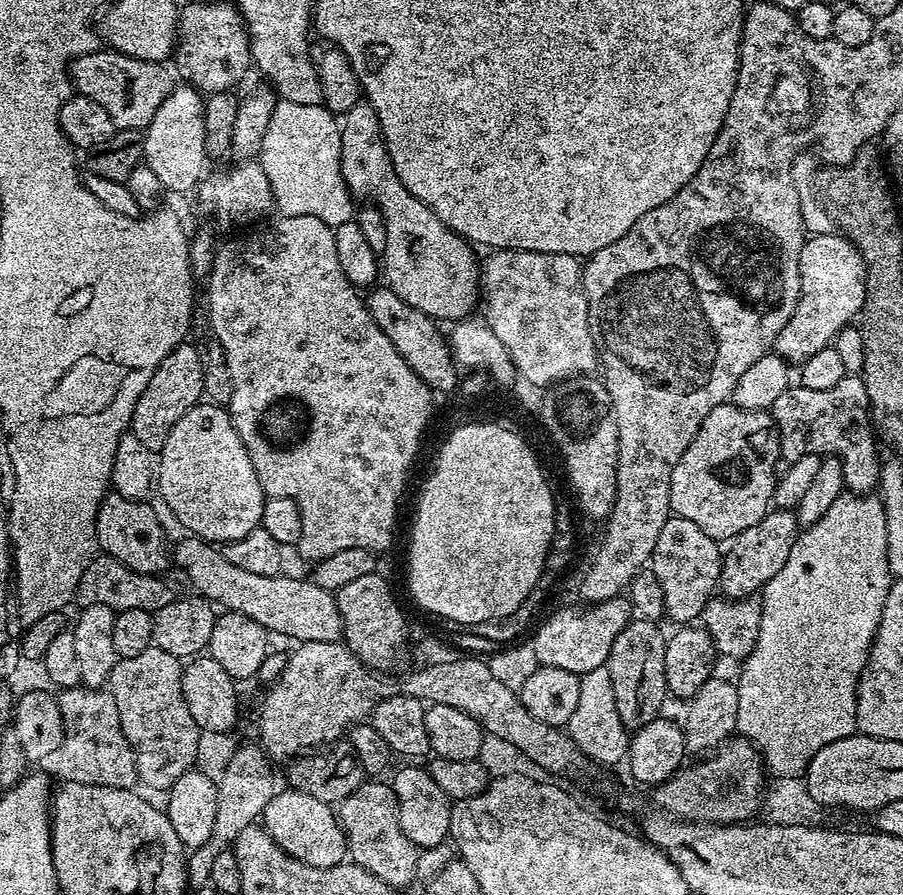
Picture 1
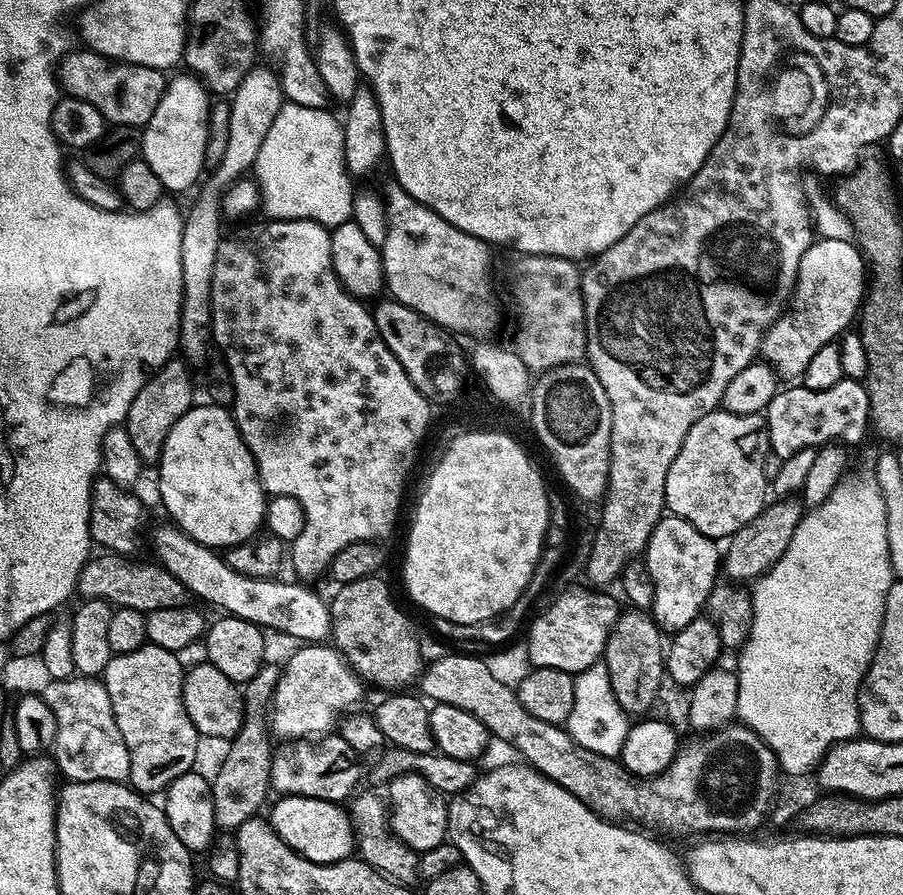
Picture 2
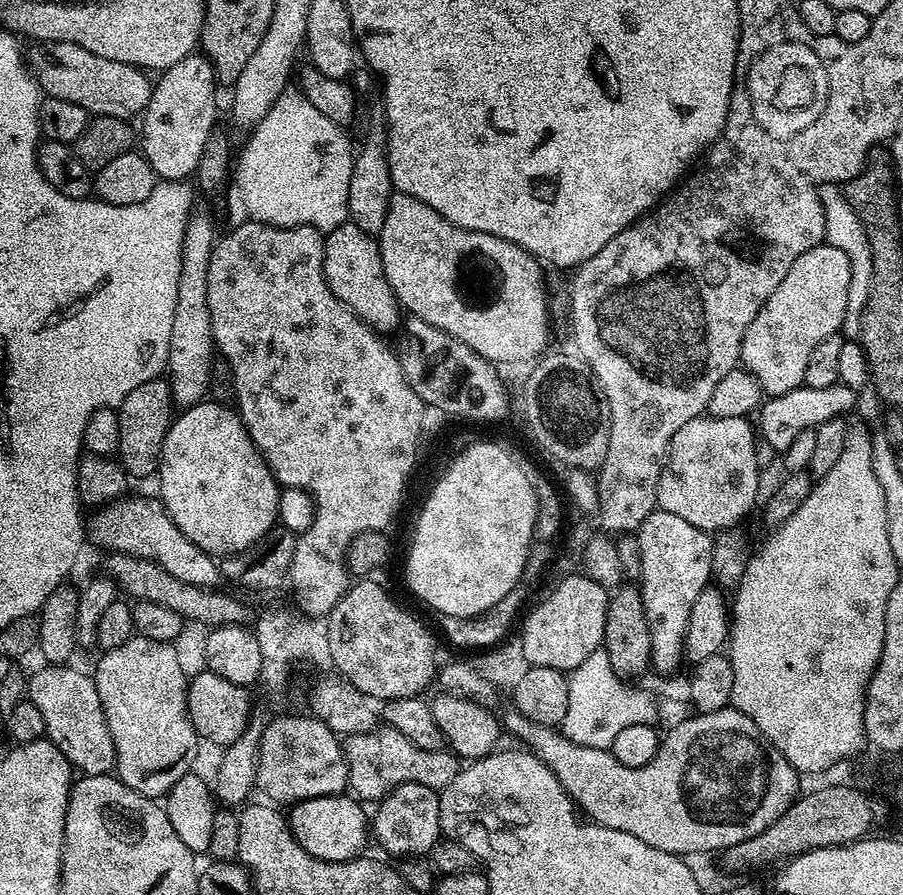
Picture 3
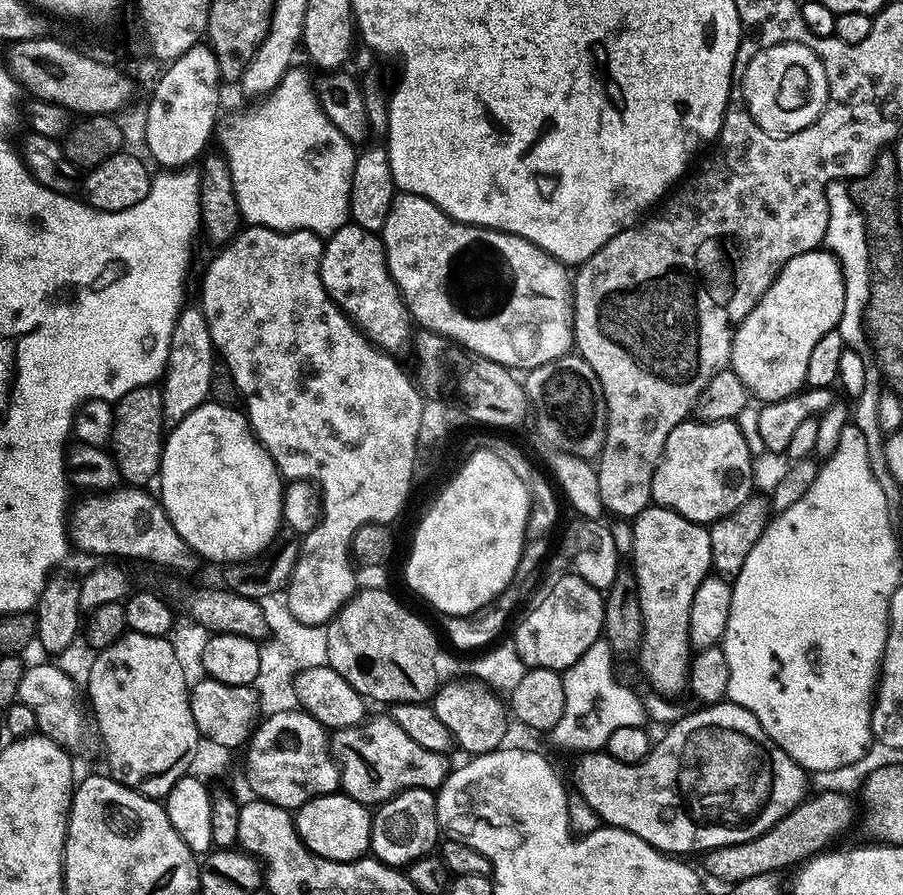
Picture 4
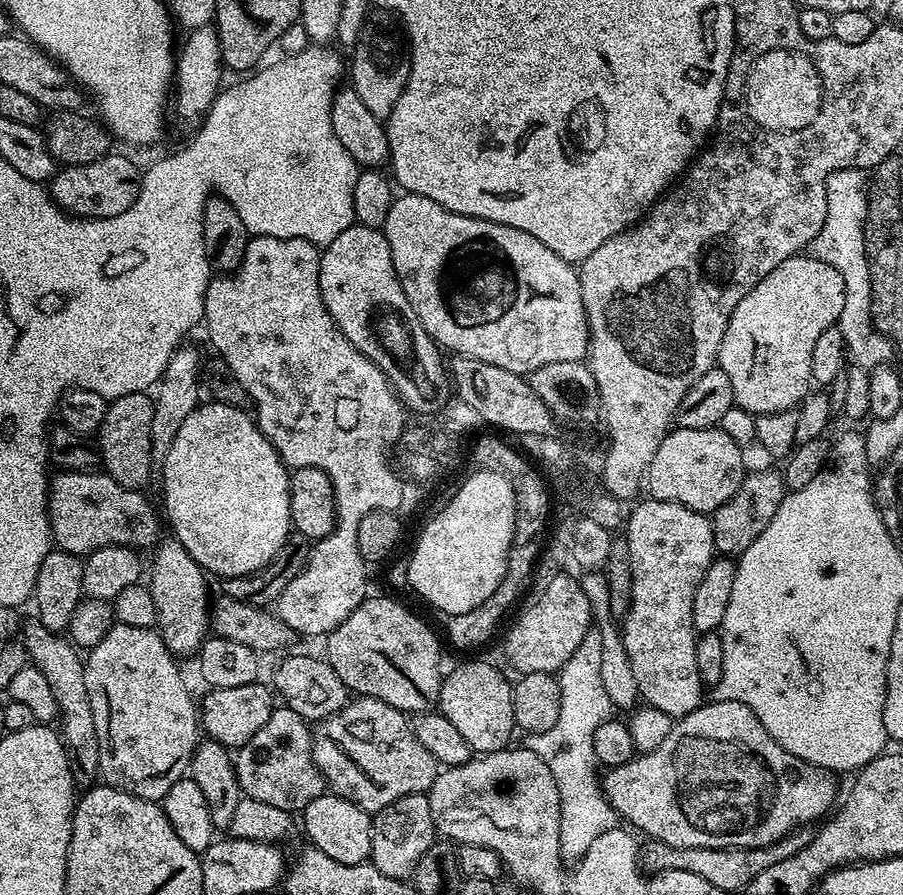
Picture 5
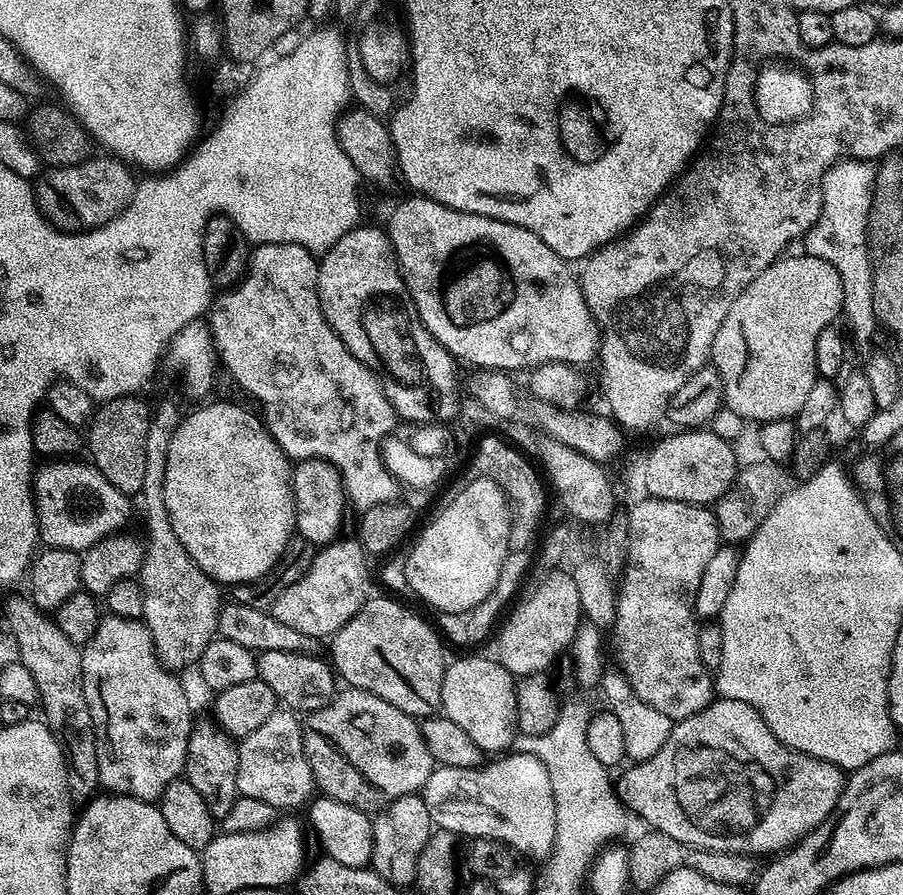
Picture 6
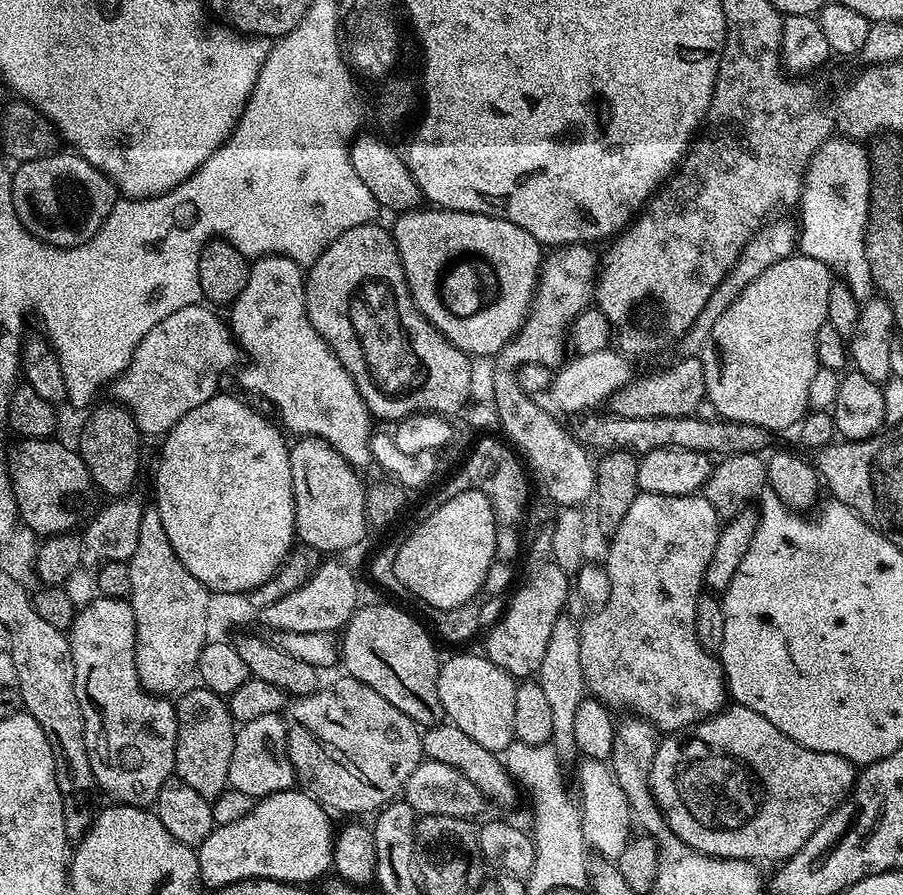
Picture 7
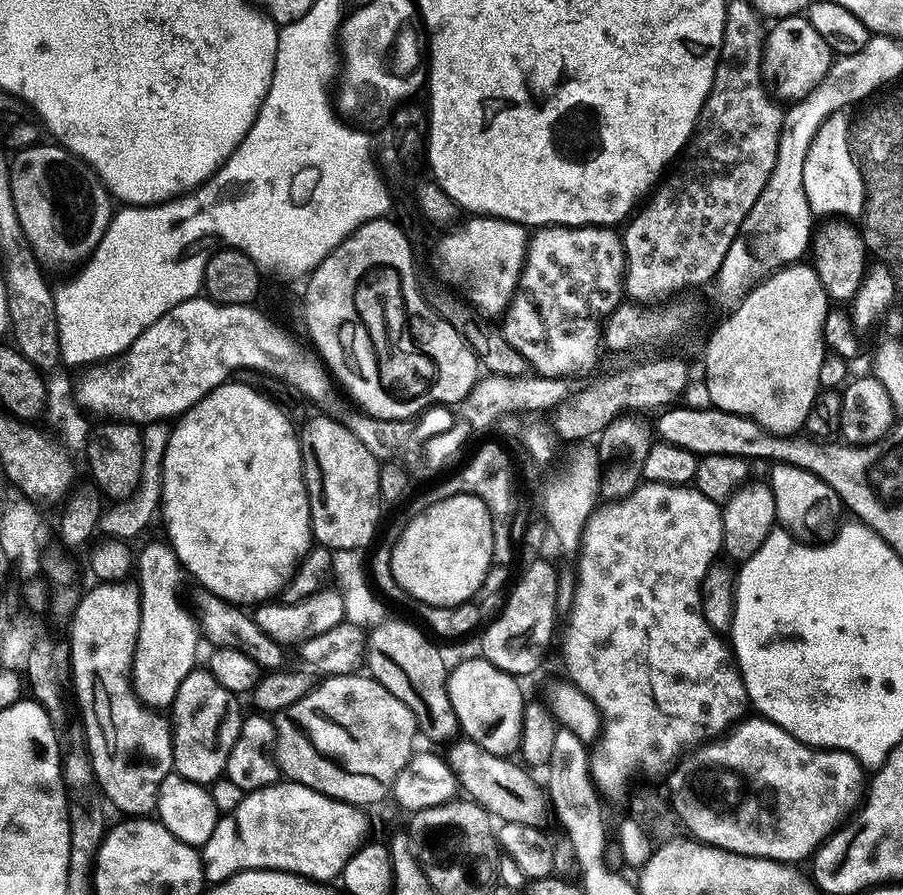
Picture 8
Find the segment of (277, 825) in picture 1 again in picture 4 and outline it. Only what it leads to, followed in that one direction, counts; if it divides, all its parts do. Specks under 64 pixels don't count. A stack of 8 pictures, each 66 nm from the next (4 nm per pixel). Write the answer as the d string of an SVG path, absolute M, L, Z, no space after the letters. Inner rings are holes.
M340 790L329 796L315 796L294 812L296 833L315 856L349 862L361 859L369 851L372 842L372 818L369 805L360 804Z

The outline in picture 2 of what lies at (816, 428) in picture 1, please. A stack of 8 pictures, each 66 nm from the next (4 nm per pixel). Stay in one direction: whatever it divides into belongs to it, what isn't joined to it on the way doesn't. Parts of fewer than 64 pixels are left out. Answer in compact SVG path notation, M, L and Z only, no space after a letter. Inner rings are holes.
M844 377L829 389L820 391L800 384L796 388L783 387L776 392L764 411L769 449L777 459L785 460L800 449L817 448L836 439L847 443L858 442L868 431L868 412L868 389L859 380Z

